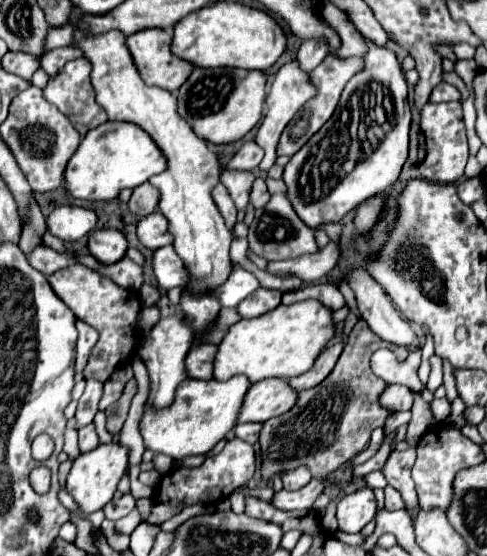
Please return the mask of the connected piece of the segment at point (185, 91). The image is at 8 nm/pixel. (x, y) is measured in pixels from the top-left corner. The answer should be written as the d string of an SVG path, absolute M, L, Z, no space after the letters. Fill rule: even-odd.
M195 68L189 80L177 90L179 114L191 124L199 138L205 138L213 144L241 140L263 116L267 82L267 74L261 70Z

